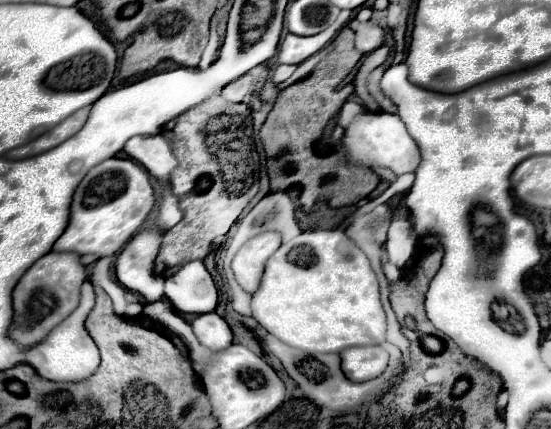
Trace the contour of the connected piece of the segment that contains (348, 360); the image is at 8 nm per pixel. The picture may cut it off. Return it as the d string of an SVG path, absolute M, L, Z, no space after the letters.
M357 346L341 352L341 368L353 382L377 378L389 362L389 354L381 346Z

